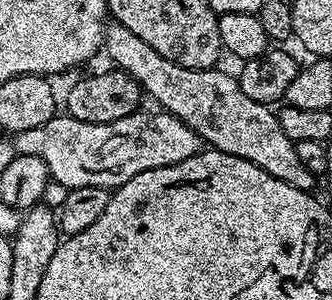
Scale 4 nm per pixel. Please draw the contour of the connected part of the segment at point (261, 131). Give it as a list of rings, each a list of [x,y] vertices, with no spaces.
[[[110,21],[106,25],[103,35],[103,50],[104,53],[109,53],[109,58],[113,61],[110,63],[116,69],[132,76],[140,84],[142,91],[148,97],[150,94],[161,105],[158,107],[162,111],[173,114],[180,122],[186,122],[204,143],[212,146],[212,149],[227,152],[231,156],[243,156],[243,160],[251,160],[251,164],[259,164],[259,168],[263,168],[263,172],[271,172],[271,176],[279,176],[279,180],[291,184],[291,188],[307,191],[314,189],[315,175],[307,172],[307,168],[303,168],[303,163],[299,160],[297,143],[289,139],[287,132],[283,132],[276,113],[266,103],[250,100],[244,94],[240,81],[234,75],[232,78],[231,75],[224,74],[221,68],[211,70],[183,68],[179,64],[167,60],[167,56],[159,56],[159,52],[155,52],[155,48],[151,48],[151,44],[139,40],[139,36],[135,36],[135,32],[131,32],[131,28],[123,28],[123,24],[114,21]]]

